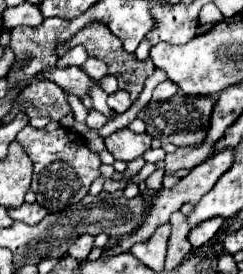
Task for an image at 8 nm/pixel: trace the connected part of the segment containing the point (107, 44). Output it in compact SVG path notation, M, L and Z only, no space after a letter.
M93 22L93 24L87 24L83 30L79 30L71 40L67 40L63 46L57 46L57 56L63 56L67 50L75 48L75 46L83 46L87 48L87 54L91 58L99 58L103 60L107 66L109 66L109 74L113 74L117 80L119 80L119 88L127 90L131 94L131 100L137 100L137 96L141 94L143 90L143 82L153 74L155 66L151 60L145 60L145 62L139 62L135 58L135 54L127 54L123 50L123 46L119 44L119 38L115 38L115 35L101 22Z

